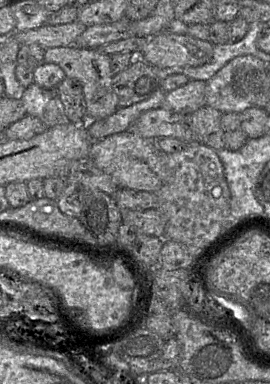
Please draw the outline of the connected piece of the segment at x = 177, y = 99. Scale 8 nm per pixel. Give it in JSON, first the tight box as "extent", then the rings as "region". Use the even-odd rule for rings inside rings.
{"extent":[162,80,206,115],"region":[[[189,80],[167,92],[162,107],[182,115],[191,115],[206,105],[206,84],[200,80]]]}

